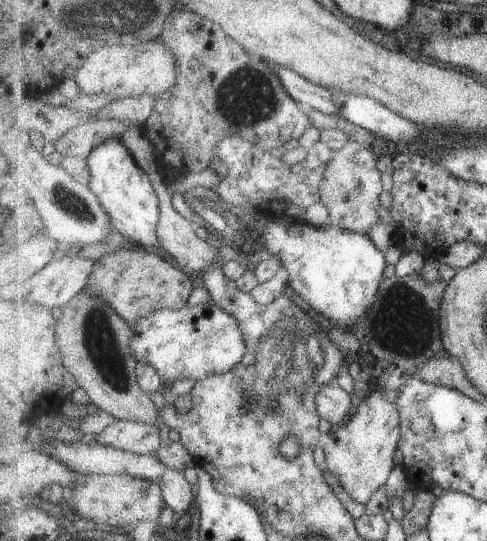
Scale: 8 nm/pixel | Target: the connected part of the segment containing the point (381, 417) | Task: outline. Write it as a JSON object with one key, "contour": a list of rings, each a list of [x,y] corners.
{"contour":[[[399,389],[394,392],[372,392],[360,403],[348,423],[329,434],[329,441],[323,448],[324,469],[337,478],[343,490],[355,502],[367,504],[371,496],[386,484],[396,467],[393,465],[393,454],[401,442],[401,412],[394,397],[399,398]]]}

